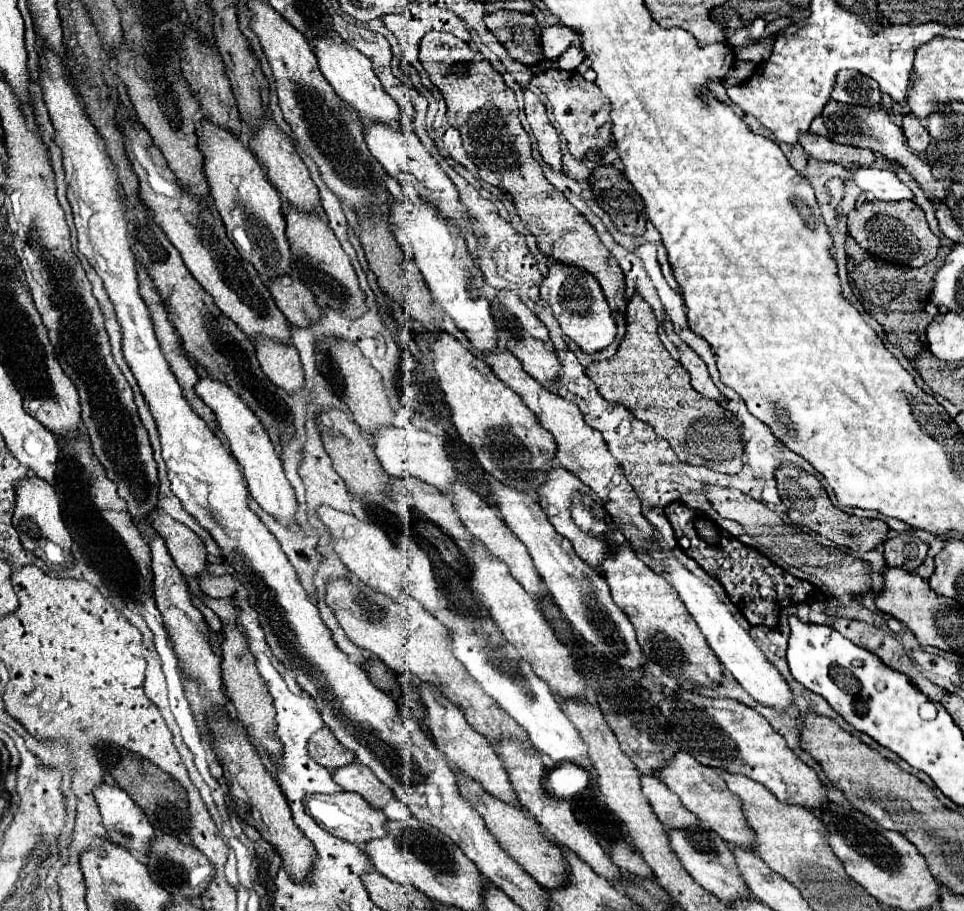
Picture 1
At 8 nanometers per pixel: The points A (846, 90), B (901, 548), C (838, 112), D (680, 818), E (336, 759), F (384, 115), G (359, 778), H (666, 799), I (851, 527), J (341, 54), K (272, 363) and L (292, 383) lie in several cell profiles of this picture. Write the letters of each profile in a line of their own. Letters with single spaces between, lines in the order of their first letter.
A
B
C
D H
E
F J
G
I
K L

